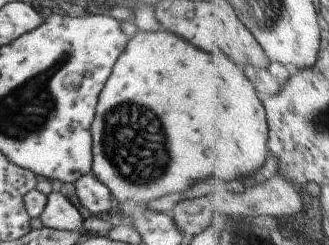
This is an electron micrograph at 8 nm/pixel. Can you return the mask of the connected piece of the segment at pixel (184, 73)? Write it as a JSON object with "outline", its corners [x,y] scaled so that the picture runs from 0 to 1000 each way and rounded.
{"outline":[[[416,131],[353,241],[301,384],[292,473],[274,514],[274,698],[328,763],[350,833],[383,816],[450,829],[578,767],[590,792],[611,788],[638,759],[590,759],[596,735],[638,727],[675,759],[790,702],[824,629],[824,506],[809,416],[796,416],[748,294],[693,220],[614,212],[517,131]]]}

